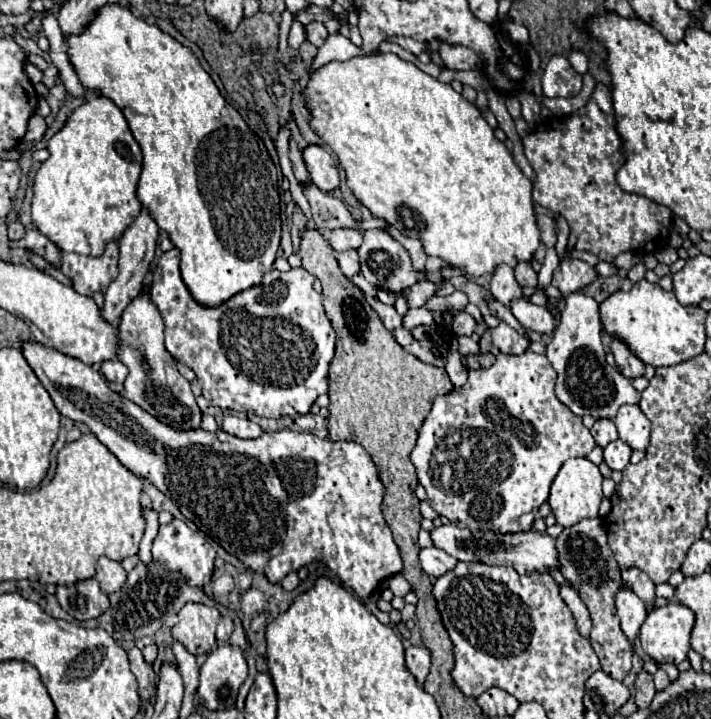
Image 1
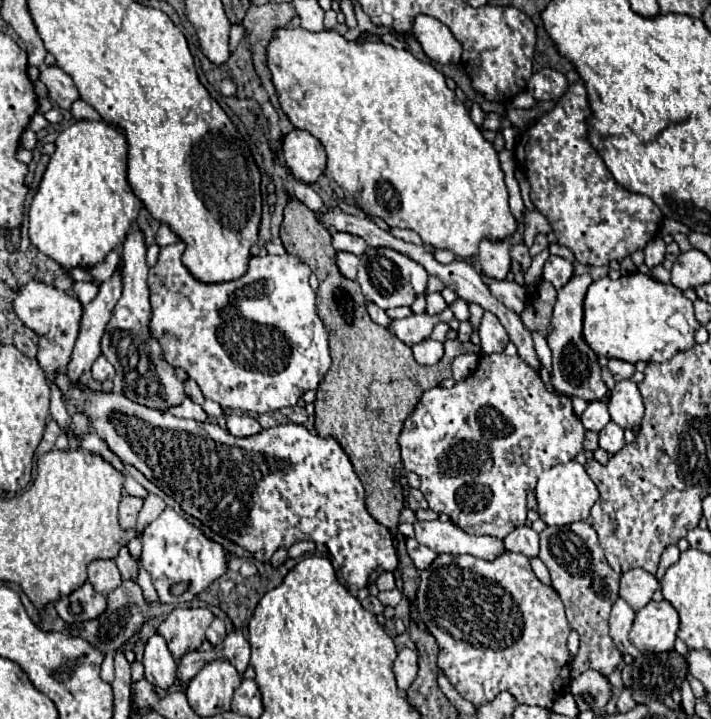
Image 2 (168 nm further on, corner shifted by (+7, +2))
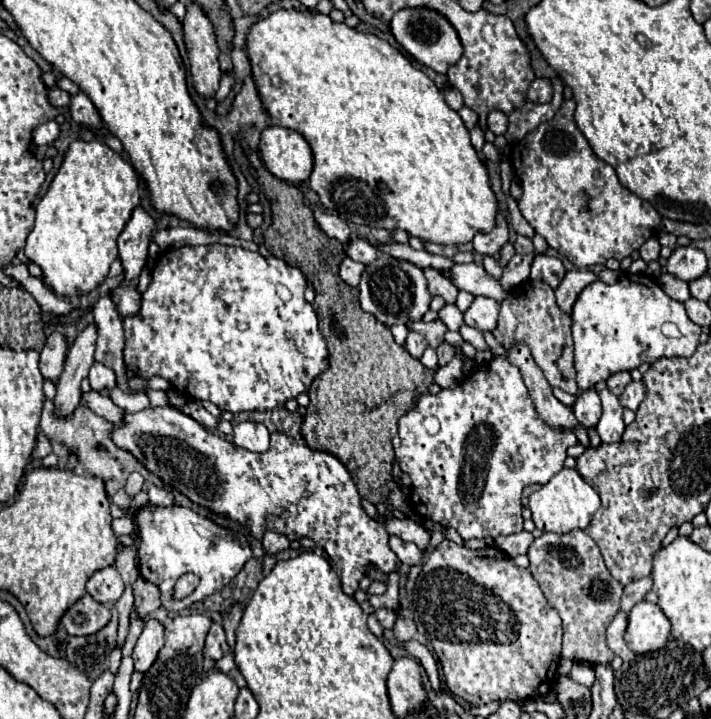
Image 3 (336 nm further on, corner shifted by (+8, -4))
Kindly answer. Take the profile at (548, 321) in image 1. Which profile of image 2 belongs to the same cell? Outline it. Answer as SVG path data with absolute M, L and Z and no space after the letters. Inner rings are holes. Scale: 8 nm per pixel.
M481 274L483 282L487 284L487 288L491 290L491 294L501 300L509 310L513 312L521 312L525 308L525 286L519 286L517 282L509 282L509 280L495 280L489 278L485 274Z

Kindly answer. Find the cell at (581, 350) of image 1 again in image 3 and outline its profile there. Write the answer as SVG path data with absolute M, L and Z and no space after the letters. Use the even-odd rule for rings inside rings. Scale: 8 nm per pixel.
M572 270L566 274L566 278L562 280L562 284L556 288L556 300L562 312L570 314L574 308L576 298L580 296L580 292L592 284L598 276L592 274L590 270Z

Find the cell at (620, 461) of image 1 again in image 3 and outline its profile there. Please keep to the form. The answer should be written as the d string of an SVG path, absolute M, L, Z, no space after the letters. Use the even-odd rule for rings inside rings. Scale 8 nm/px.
M608 388L600 390L600 398L602 398L604 412L602 412L602 418L596 426L596 430L604 444L616 444L616 442L620 442L620 438L626 430L626 426L622 422L622 406Z

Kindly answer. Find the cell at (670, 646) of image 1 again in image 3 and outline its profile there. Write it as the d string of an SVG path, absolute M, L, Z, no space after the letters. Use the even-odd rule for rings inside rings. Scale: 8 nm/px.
M640 602L628 614L628 630L626 644L634 654L654 652L656 648L664 648L670 640L670 620L664 616L658 604Z

